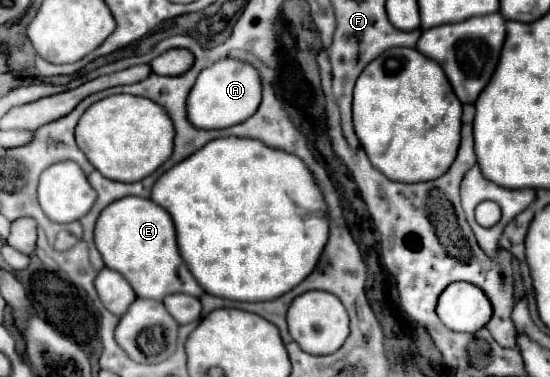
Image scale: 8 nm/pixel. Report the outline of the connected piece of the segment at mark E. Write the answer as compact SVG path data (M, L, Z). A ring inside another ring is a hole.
M127 196L119 202L111 202L97 218L95 246L105 266L123 274L137 298L163 300L167 294L191 294L199 298L203 294L203 288L195 282L177 252L171 216L147 198Z

